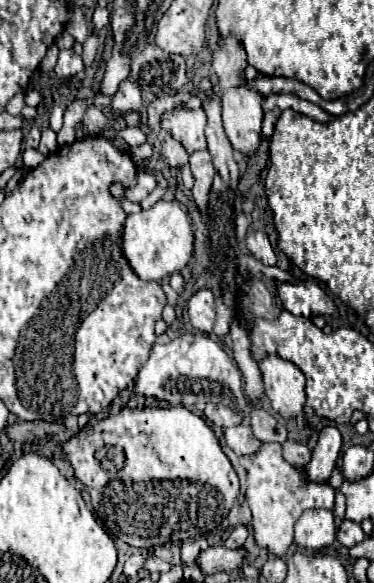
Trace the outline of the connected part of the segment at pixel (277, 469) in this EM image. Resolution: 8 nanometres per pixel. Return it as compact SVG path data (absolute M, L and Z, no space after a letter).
M264 443L254 455L246 457L248 471L248 505L252 509L254 539L260 547L268 549L276 557L284 557L292 545L292 527L306 509L334 509L336 491L328 483L310 483L302 469L290 465L282 457L280 443Z

